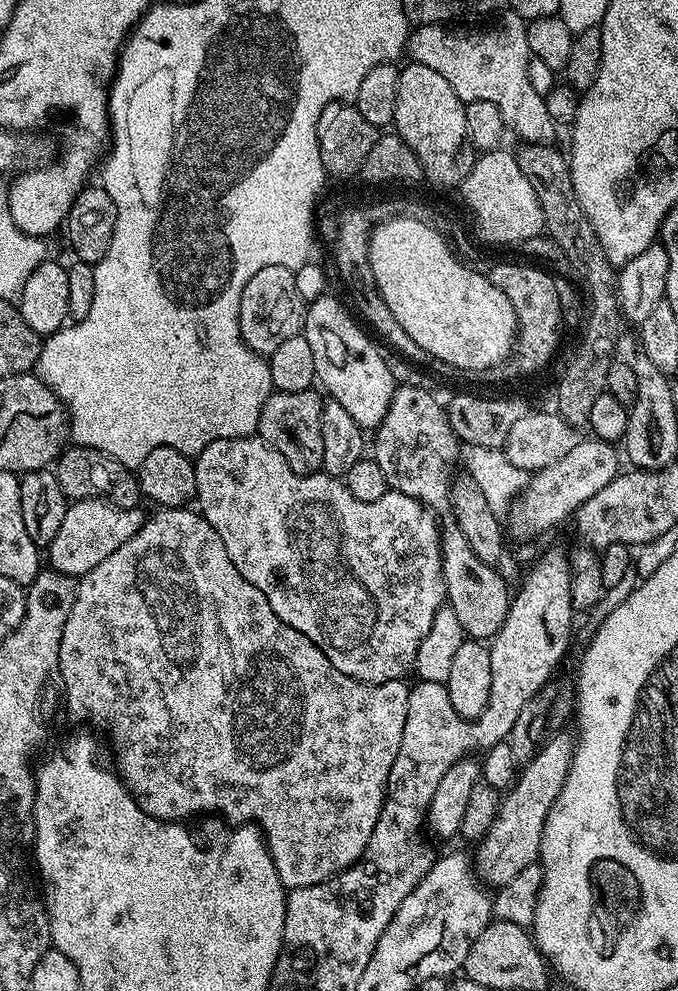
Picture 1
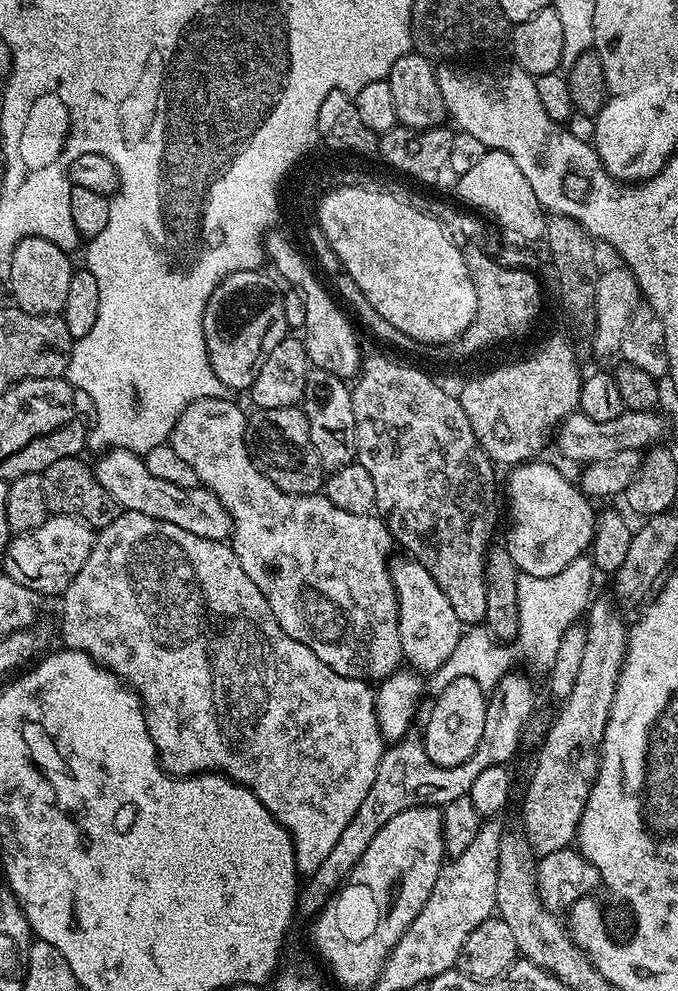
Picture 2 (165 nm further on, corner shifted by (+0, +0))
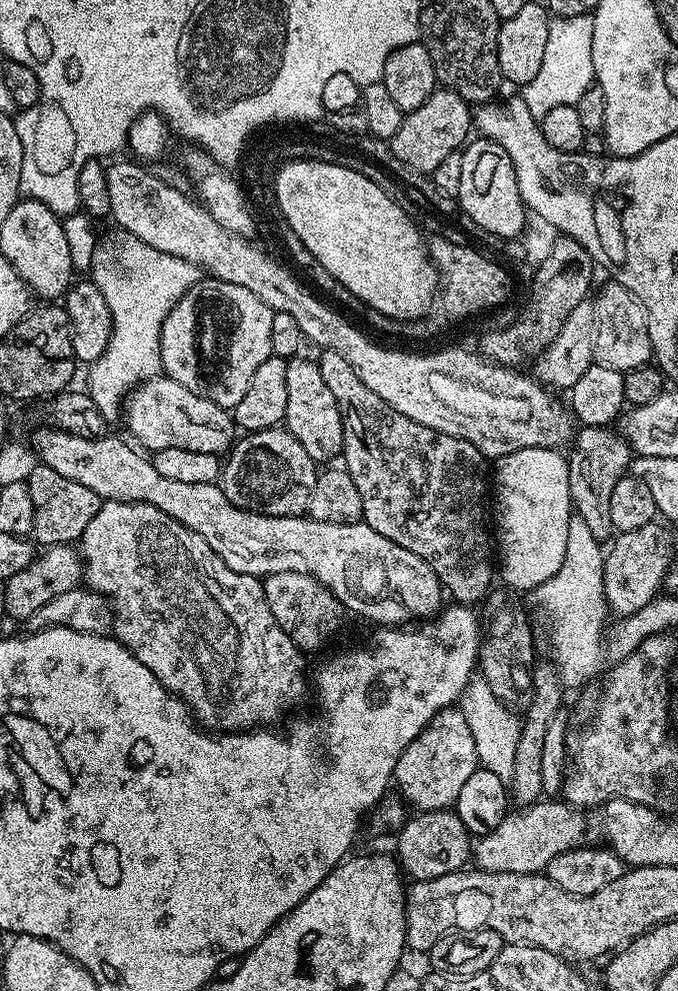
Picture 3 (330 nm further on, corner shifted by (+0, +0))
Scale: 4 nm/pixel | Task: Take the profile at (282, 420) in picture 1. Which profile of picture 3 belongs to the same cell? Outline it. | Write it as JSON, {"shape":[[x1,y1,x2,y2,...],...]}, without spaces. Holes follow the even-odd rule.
{"shape":[[277,426,275,428,267,428,266,430,258,430,257,432,250,432,241,435,239,439,233,443,222,464,222,487,226,494,226,498,230,498,230,502,234,506,238,506,247,512,261,512,267,516,303,516,308,511,310,490,314,490,314,482,316,481,317,475,318,465,315,460,310,458,310,454,306,454,306,450,303,448,302,442,298,442,298,438,294,438,294,434,290,434,287,427]]}

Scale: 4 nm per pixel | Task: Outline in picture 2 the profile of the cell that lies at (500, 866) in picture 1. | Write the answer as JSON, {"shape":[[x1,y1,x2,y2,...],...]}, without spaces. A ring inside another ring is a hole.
{"shape":[[593,599,586,609,588,622,583,625,585,645,582,663,579,665,578,678,570,696,559,705,560,713,556,721,547,725,542,737,544,745,536,756,536,769,528,780,528,790,524,796,524,829,523,835,537,857,555,852,563,852,575,841,576,827,580,824,582,810,586,806,586,798,590,798,590,790,596,781,600,769,600,747,604,741,606,722,610,718,610,706,614,702,614,694,620,671,624,665,624,655,628,649,629,625,624,624,621,609,611,599]]}

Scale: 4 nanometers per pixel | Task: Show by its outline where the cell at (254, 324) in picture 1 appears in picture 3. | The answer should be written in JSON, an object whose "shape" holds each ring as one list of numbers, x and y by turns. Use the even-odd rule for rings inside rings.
{"shape":[[211,278,197,280,190,290,186,290,183,298,172,307,160,331,160,366,163,375,168,376,174,382,178,382,178,386,186,386,186,390,190,390,218,406,229,410,236,408,238,402,242,402,242,397,246,395,247,388,250,387,250,378,254,378,254,370,258,370,258,366,262,366,262,362,266,362,266,358,272,355,272,347,270,346,272,314,272,308,266,306,266,302,262,302,262,298,258,298,258,294,250,294,250,290,246,290,246,286,234,286,234,282,222,282]]}

